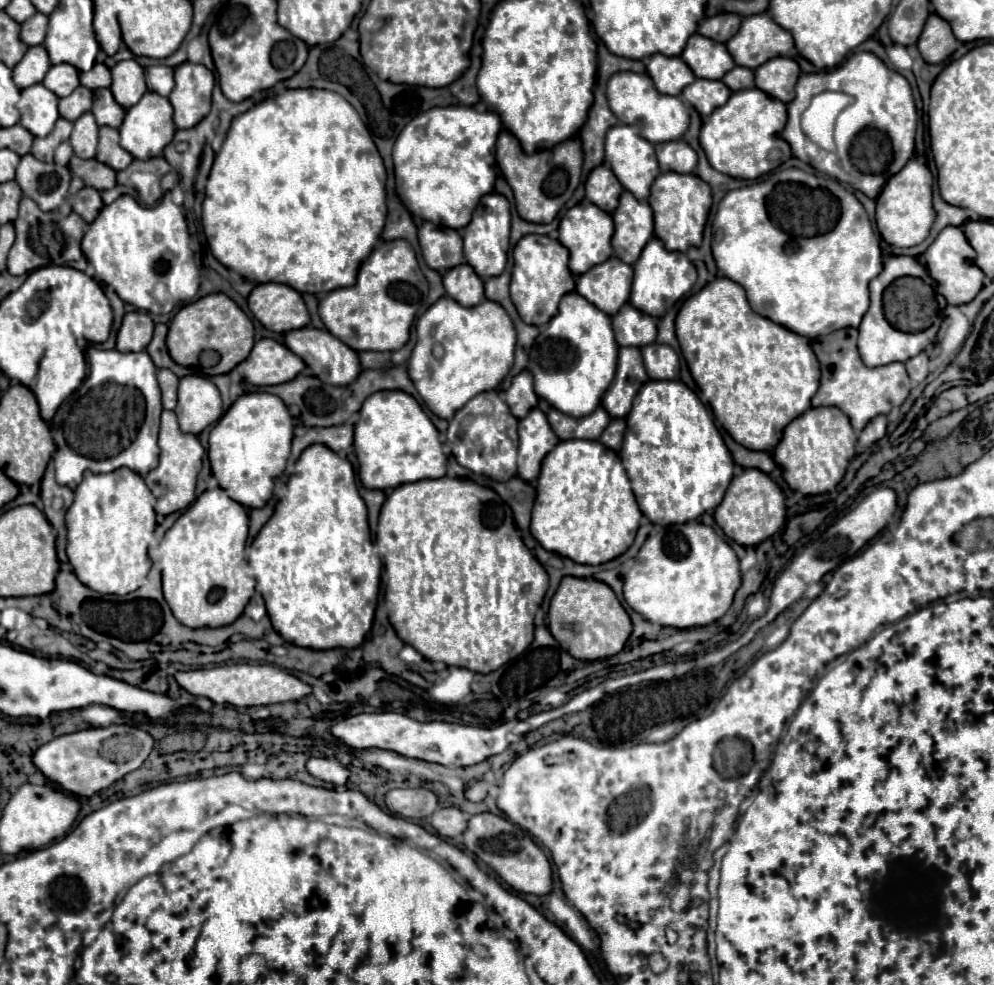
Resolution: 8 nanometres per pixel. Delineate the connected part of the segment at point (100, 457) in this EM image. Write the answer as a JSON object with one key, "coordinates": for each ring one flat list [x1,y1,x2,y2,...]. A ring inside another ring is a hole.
{"coordinates":[[88,347,88,367,90,373,58,409,54,427,58,435,54,437,56,453,56,479,70,489,82,479,86,469,94,473,114,471,118,467,130,467,142,477,146,471,158,465,158,427,160,427,160,387,156,381,156,367,148,351,122,353,118,349,96,349],[132,391,132,393,126,393]]}

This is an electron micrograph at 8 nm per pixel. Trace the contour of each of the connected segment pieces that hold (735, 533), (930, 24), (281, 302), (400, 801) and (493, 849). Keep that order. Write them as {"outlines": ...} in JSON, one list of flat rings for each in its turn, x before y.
{"outlines":[[[744,469,742,475,734,477,722,503,714,511,714,519,724,535,738,545,758,545,760,541,774,535,786,517,785,497,782,489,762,471]],[[932,13,918,39,918,49,922,59,926,63,942,63,956,51,956,47,958,41,954,39,950,25,942,17]],[[284,283,256,285,248,297,252,315,270,331,286,333,310,323,302,295]],[[424,787,392,789,386,793,386,805,396,815,408,819,424,819,438,809,438,795]],[[490,813,472,815,468,819,468,831,464,831,464,845,480,861,492,867,514,891,534,893,534,895,548,895,552,891,552,867,548,857,532,841,530,833,510,823,508,819]]]}

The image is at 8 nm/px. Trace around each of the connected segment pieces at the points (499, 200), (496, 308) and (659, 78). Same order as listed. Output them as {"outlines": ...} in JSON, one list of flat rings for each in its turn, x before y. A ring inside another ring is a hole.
{"outlines":[[[488,193,480,199,472,221,464,229,464,257,478,271,480,279,496,277,504,271,510,245,510,203,500,193]],[[440,297,416,321,416,335,418,335,418,341,416,341,416,347,408,361,408,375,414,381,414,387,418,389,426,407,442,419,452,419,454,411,464,407,466,401,470,401,474,395,494,389,506,377,506,373,510,371,512,361,514,361,516,331,514,331,512,319,508,317,508,313,504,311,504,307,500,303,494,303,490,299,486,299,474,307,464,307,450,297],[436,345,442,347,440,357,434,355]],[[662,53,650,57,646,73,654,79,658,91,666,95,680,95,682,89,696,79,682,57,666,57]]]}

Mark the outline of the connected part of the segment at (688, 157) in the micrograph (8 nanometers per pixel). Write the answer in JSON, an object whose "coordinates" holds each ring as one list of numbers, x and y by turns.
{"coordinates":[[682,139,658,143,656,145,656,155,658,155,660,171,692,173,696,163,698,163,696,151,686,141,682,141]]}

